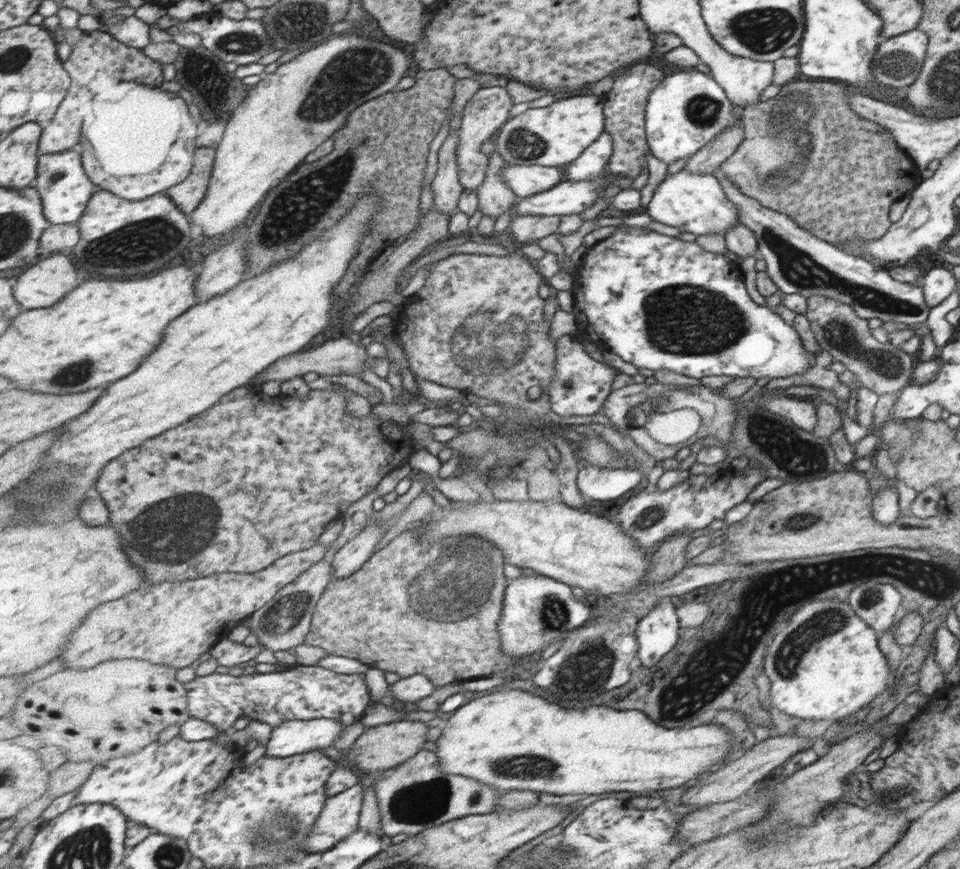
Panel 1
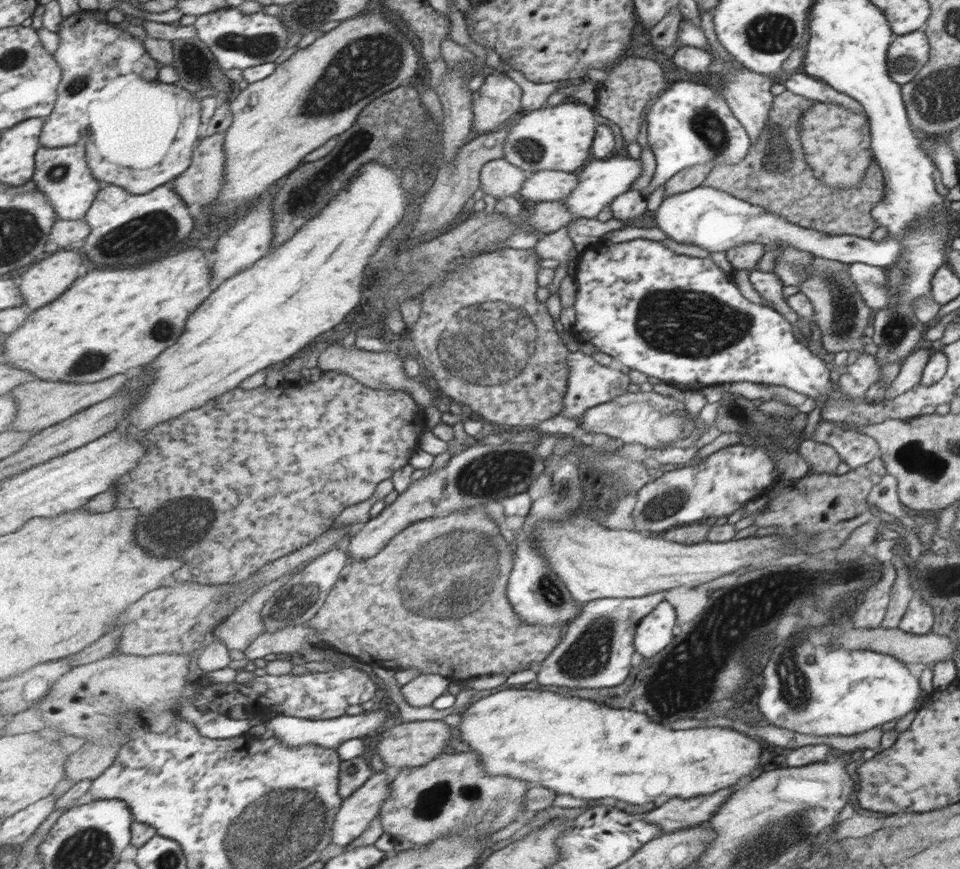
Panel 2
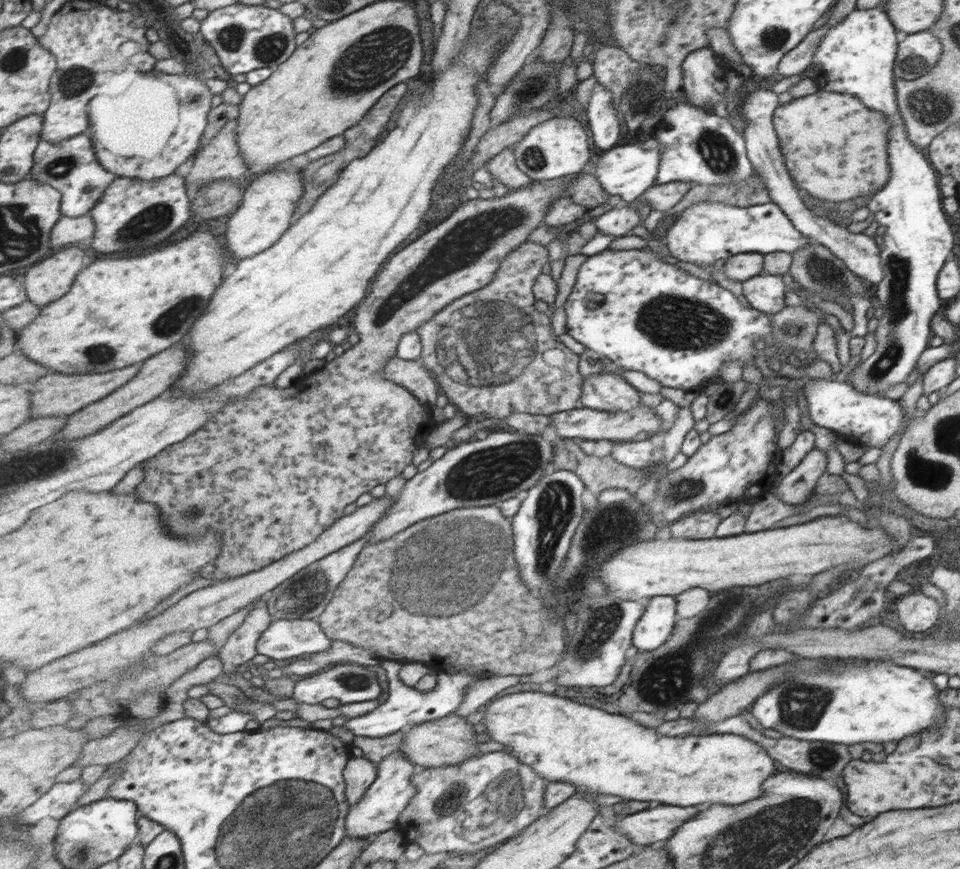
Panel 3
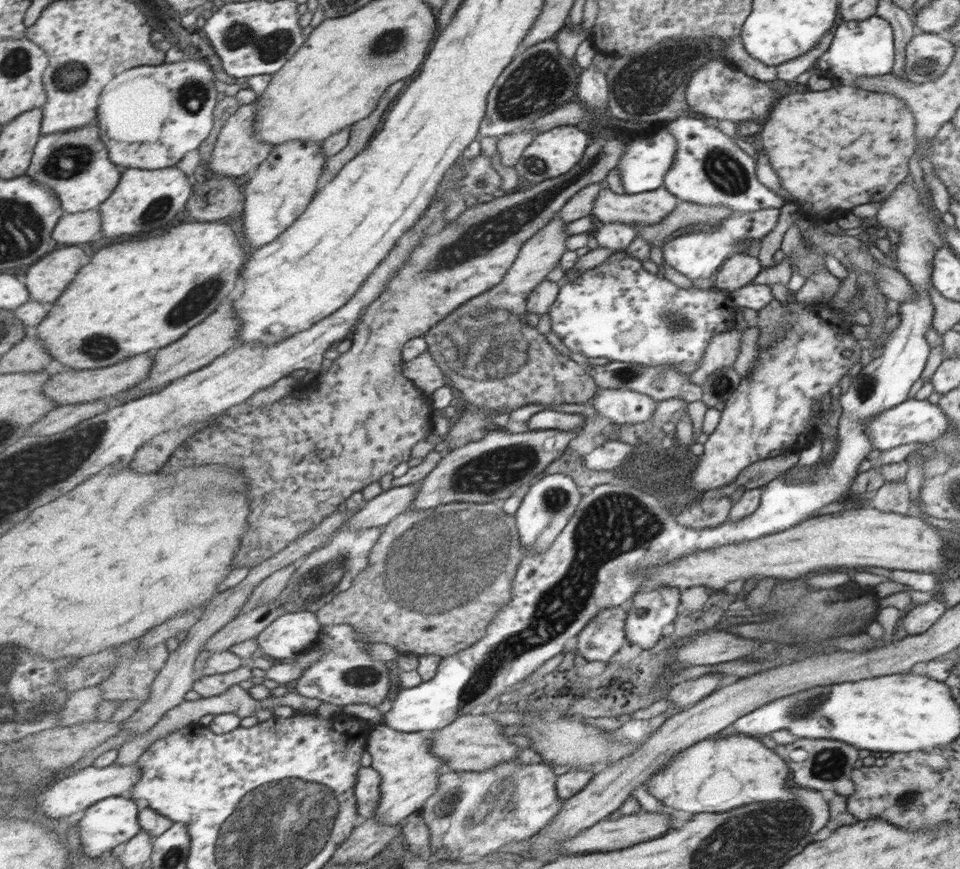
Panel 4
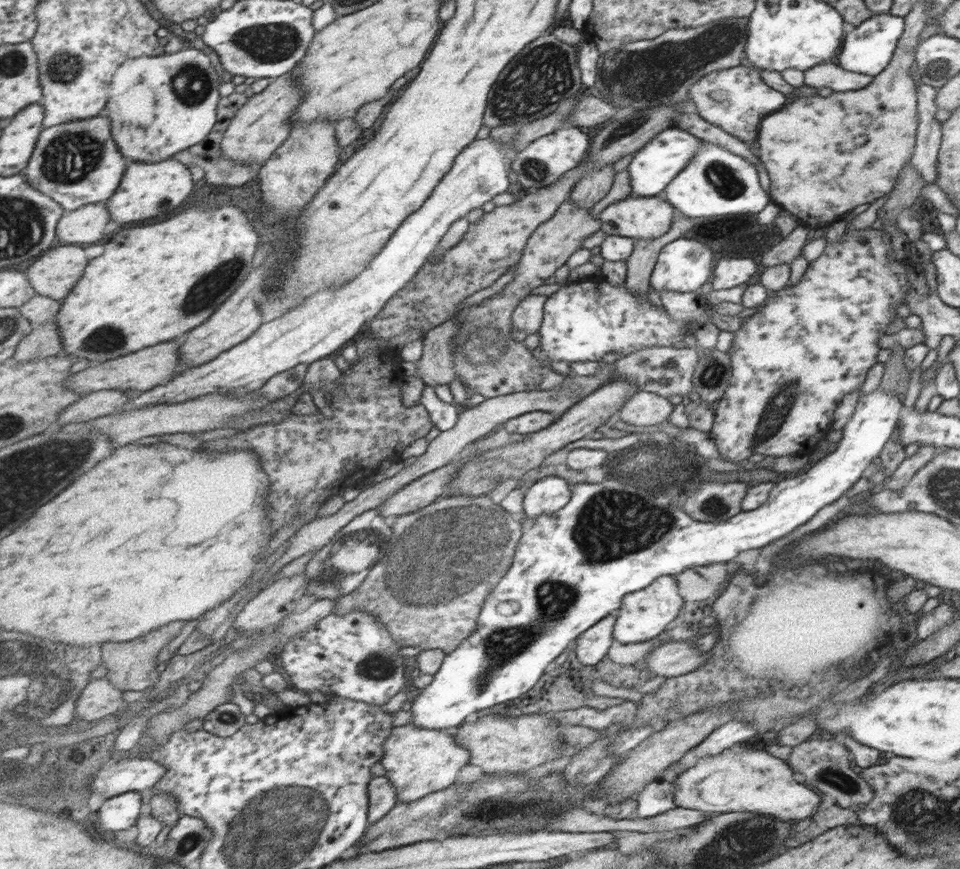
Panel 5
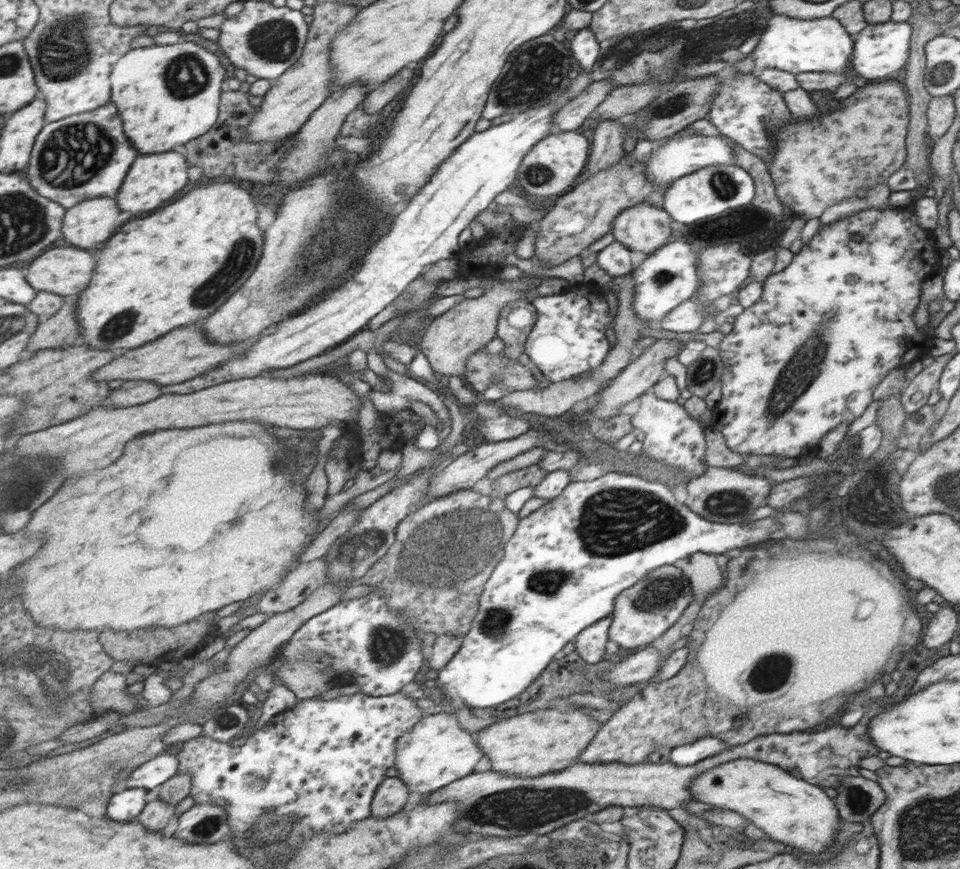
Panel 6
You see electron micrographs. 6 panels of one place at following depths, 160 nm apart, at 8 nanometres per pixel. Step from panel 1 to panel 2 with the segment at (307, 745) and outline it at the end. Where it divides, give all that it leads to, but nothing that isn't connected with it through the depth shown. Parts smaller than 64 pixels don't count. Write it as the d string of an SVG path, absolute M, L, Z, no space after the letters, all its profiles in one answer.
M385 710L376 712L367 712L367 714L357 714L357 716L341 716L334 719L306 719L305 717L297 716L274 716L268 721L265 721L265 729L273 731L273 734L278 739L281 739L288 747L300 747L303 745L319 745L325 748L336 749L351 740L351 738L364 738L377 732L383 724L390 724L391 718Z

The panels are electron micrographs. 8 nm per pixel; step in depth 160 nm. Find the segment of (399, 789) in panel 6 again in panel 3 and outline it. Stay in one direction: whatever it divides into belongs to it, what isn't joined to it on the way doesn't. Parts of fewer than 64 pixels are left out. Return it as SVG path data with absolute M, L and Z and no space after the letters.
M365 757L351 758L344 772L348 787L346 795L350 805L359 804L365 793L377 780L378 766Z

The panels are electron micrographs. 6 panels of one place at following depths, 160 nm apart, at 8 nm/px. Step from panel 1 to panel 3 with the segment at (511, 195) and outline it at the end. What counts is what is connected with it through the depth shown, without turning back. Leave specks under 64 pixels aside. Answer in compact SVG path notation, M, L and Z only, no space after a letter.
M515 146L507 147L487 164L491 176L507 186L509 190L529 187L534 183L533 179L519 168L514 149Z

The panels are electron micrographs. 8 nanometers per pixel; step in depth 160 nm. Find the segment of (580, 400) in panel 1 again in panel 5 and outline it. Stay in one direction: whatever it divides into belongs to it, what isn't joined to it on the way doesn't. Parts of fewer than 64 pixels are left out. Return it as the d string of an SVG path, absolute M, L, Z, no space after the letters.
M638 390L621 407L617 422L633 427L663 424L667 423L672 410L673 405L662 395Z

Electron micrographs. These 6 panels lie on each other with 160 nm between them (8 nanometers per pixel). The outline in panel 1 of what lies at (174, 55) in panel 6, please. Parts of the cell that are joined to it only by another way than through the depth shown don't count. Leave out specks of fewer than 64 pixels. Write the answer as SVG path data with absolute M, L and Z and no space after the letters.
M129 82L129 84L119 84L115 90L111 90L105 96L99 96L99 98L101 98L101 102L92 103L90 110L84 117L84 126L82 127L83 135L79 147L82 153L82 159L84 160L85 170L89 178L97 184L99 189L108 190L109 192L113 192L114 195L126 198L127 200L138 201L148 199L153 194L159 194L159 192L166 192L170 188L176 187L177 184L183 183L192 174L196 150L199 147L197 146L197 122L193 120L193 116L189 112L189 106L185 104L185 100L179 94L168 92L160 87L150 87L145 84L137 84L137 82Z

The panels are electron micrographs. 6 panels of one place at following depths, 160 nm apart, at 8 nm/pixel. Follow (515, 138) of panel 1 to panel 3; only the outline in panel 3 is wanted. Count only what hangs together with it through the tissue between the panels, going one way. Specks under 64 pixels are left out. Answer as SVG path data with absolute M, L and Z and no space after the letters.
M555 117L543 124L539 124L529 131L529 134L515 146L516 159L519 168L530 176L534 183L550 182L553 179L563 179L567 175L579 175L581 170L591 160L591 140L585 126L573 117Z

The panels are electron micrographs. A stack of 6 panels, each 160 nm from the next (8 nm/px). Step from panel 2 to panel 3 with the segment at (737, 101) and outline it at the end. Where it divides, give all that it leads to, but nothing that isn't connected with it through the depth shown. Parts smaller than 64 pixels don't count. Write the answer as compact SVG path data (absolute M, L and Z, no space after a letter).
M755 90L742 98L739 116L744 118L743 136L748 147L748 157L756 174L763 177L764 188L768 189L771 202L778 205L787 215L788 220L796 226L797 232L808 236L817 245L824 246L836 256L855 276L877 285L883 278L880 265L880 252L873 241L873 236L867 234L851 234L847 232L843 223L832 223L816 212L808 209L802 202L800 191L795 187L793 180L785 170L782 153L778 148L778 140L771 122L772 112L781 100L781 96L770 90Z

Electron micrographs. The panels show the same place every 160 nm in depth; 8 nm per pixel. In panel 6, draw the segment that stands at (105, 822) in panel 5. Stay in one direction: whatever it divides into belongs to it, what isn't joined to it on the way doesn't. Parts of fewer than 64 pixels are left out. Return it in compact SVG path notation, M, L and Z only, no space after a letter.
M128 788L110 796L107 816L121 822L138 818L148 804L147 791L146 788Z

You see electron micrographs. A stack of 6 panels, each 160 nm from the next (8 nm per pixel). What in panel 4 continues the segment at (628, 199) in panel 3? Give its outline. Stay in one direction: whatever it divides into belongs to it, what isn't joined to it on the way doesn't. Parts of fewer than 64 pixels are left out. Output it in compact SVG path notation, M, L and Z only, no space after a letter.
M667 129L629 142L618 164L625 193L638 193L662 186L676 151L676 140Z

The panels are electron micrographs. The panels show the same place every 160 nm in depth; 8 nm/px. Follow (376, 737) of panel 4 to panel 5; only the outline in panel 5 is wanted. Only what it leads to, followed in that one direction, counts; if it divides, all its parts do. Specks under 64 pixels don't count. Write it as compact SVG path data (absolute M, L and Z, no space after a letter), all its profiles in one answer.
M409 722L406 725L394 727L385 741L384 751L384 759L381 764L386 770L385 776L389 777L394 784L401 803L415 803L427 795L452 787L457 782L461 770L469 765L472 759L471 751L459 744L454 731L421 728Z

